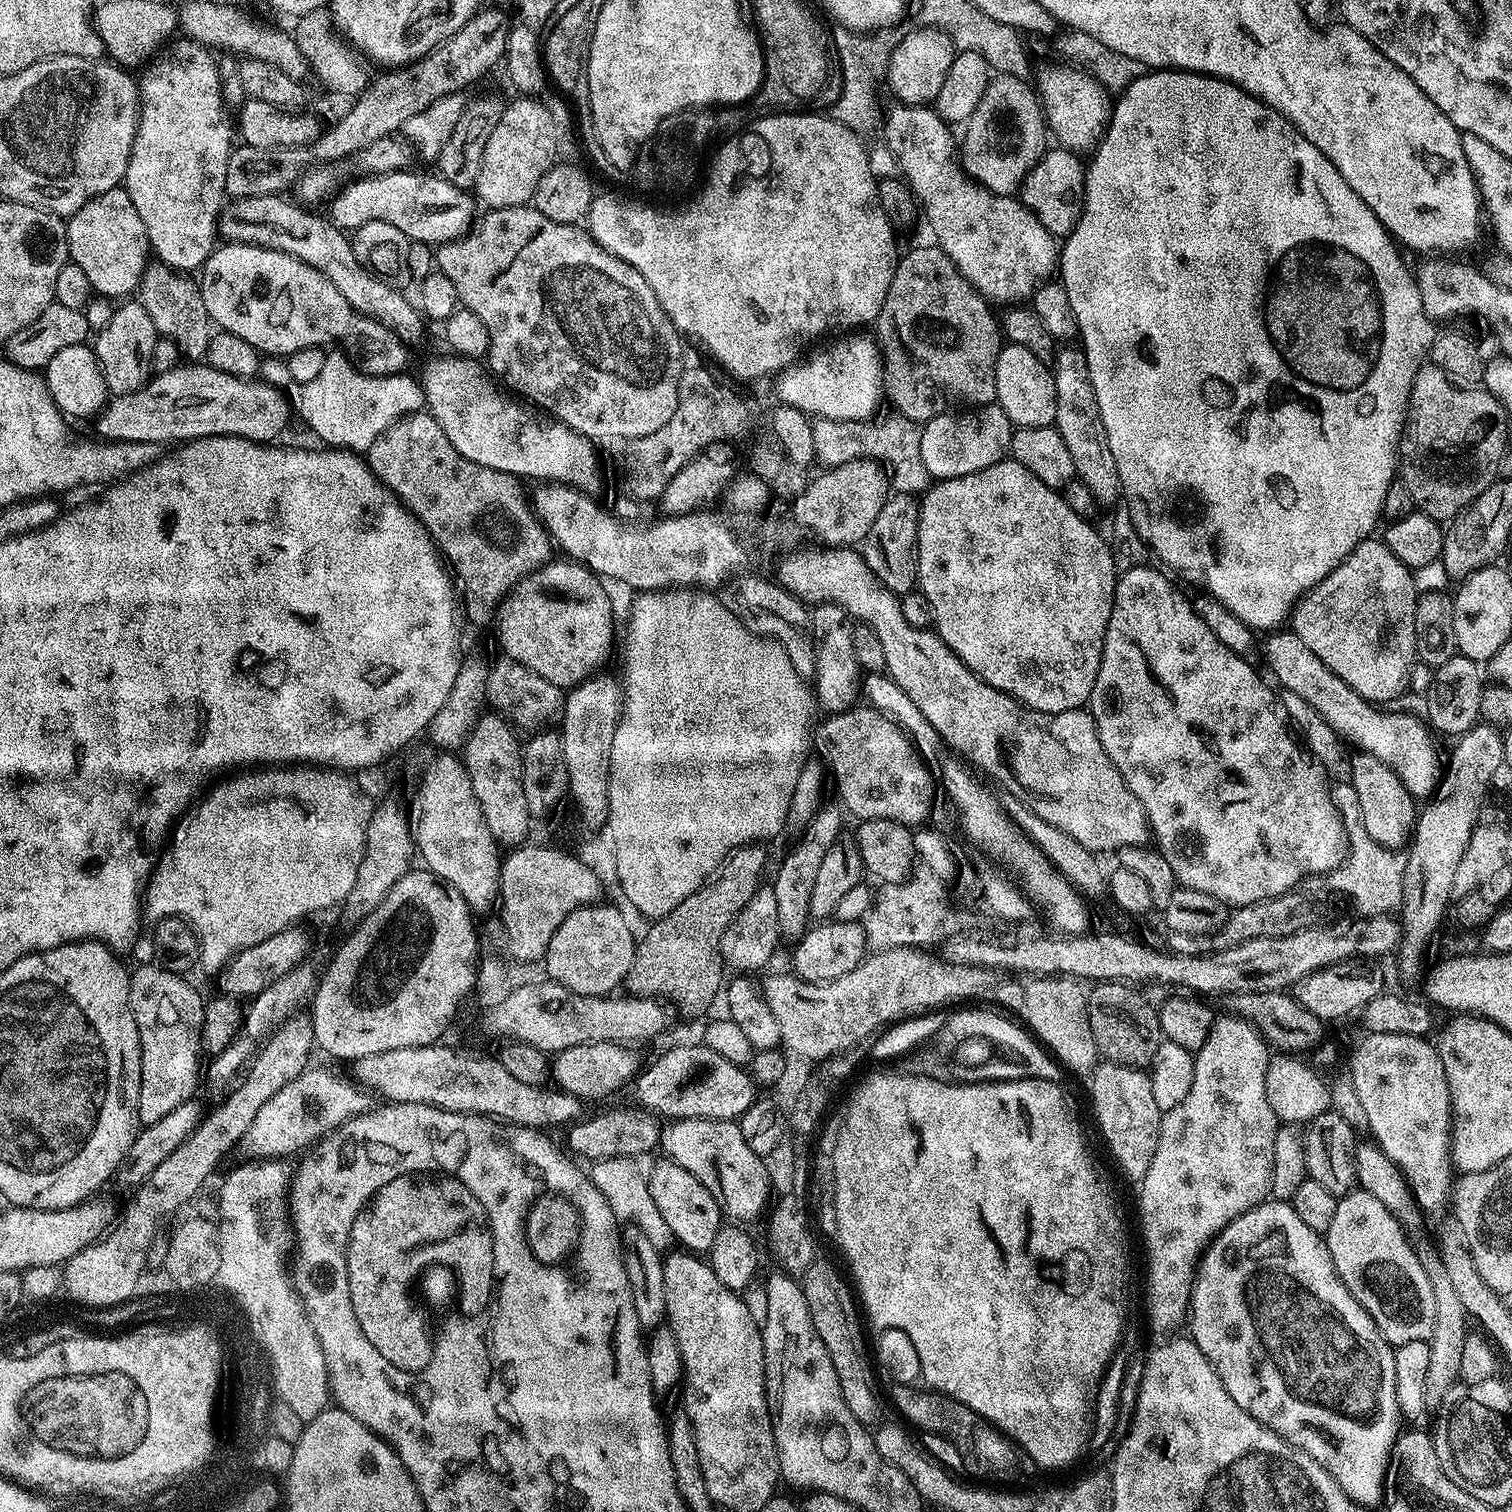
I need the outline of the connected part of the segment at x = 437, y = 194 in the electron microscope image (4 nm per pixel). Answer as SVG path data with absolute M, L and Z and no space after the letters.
M412 171L364 176L344 189L341 187L331 201L331 223L345 230L355 230L366 226L366 222L390 222L390 226L402 230L409 241L417 240L433 246L459 240L473 227L477 201L465 189L454 186L439 175L419 176Z

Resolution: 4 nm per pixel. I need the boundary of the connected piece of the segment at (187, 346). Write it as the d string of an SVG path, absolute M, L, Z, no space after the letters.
M149 263L144 269L138 289L138 303L154 322L161 337L173 340L189 361L196 362L207 357L208 343L214 335L214 325L208 316L206 302L202 302L200 285L185 273L176 271L168 264Z

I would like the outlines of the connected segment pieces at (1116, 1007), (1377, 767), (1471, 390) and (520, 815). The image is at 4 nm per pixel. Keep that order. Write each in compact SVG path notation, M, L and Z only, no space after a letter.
M1100 982L1096 989L1088 992L1088 1021L1090 1030L1094 1034L1096 1051L1105 1061L1114 1064L1124 1064L1127 1068L1147 1069L1152 1063L1154 1054L1158 1054L1158 1046L1161 1042L1160 1013L1155 1007L1151 1008L1138 993L1135 987L1124 982Z
M1357 751L1352 757L1352 778L1350 783L1354 786L1356 806L1360 810L1360 822L1383 848L1400 850L1411 841L1416 827L1418 804L1414 797L1408 793L1402 778L1386 766L1378 758L1374 758L1368 752Z
M1421 364L1408 399L1408 415L1404 418L1404 435L1400 438L1398 478L1410 490L1416 508L1430 518L1451 522L1466 506L1470 506L1498 479L1502 454L1509 451L1506 410L1483 387L1457 386L1436 364Z
M499 714L488 715L481 715L476 723L462 749L462 759L474 786L474 798L478 798L482 806L482 818L486 818L486 826L490 826L490 834L497 845L511 850L521 847L529 839L530 813L526 806L526 790L522 786L524 754L521 741L516 741L513 725Z

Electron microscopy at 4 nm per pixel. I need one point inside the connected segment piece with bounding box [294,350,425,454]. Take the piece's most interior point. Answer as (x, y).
(351, 408)

